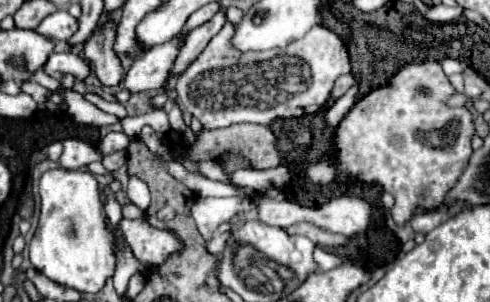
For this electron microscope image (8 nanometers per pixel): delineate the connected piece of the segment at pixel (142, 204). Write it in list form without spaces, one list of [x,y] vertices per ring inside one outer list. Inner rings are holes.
[[[132,176],[126,192],[128,192],[128,200],[134,206],[138,206],[142,212],[146,212],[146,208],[150,206],[150,190],[146,188],[146,184],[142,180],[138,180],[136,176]]]

